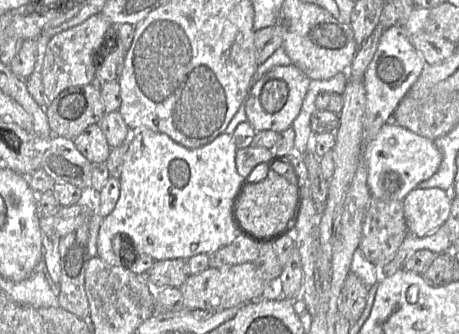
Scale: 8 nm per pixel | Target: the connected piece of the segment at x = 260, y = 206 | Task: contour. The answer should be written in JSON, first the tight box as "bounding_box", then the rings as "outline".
{"bounding_box":[237,170,298,238],"outline":[[[272,170],[264,181],[245,189],[237,215],[242,225],[257,237],[269,238],[285,229],[295,215],[297,204],[298,192],[293,180],[288,181]]]}

